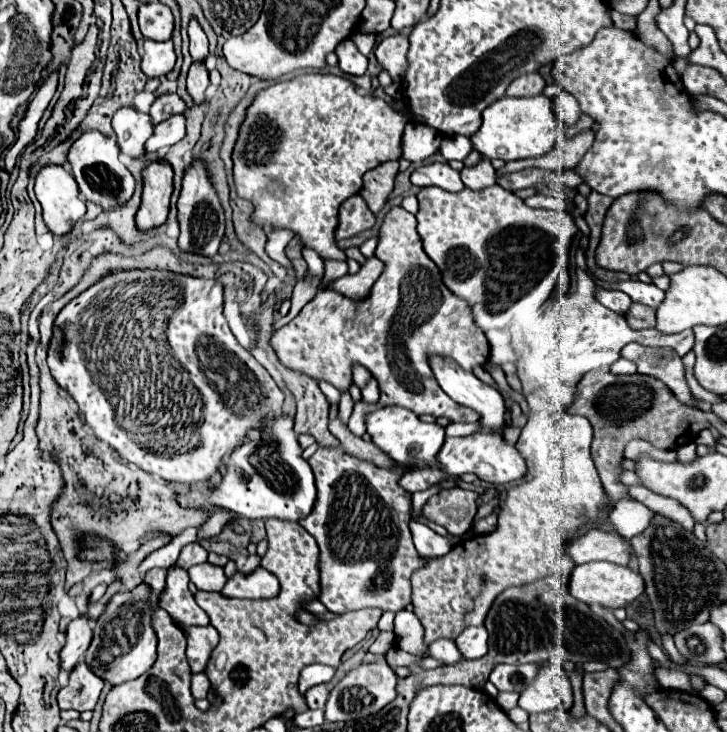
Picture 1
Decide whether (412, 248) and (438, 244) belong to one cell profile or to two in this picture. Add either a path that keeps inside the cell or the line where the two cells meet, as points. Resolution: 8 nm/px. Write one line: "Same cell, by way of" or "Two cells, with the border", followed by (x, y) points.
Two cells, with the border (415, 214), (417, 219), (416, 229), (422, 238), (426, 255), (440, 269), (446, 287), (454, 295), (466, 301), (474, 316)

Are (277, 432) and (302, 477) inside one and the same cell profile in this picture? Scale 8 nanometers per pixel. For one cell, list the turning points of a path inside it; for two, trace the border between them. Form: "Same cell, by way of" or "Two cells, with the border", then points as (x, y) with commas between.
Same cell, by way of (288, 454)

